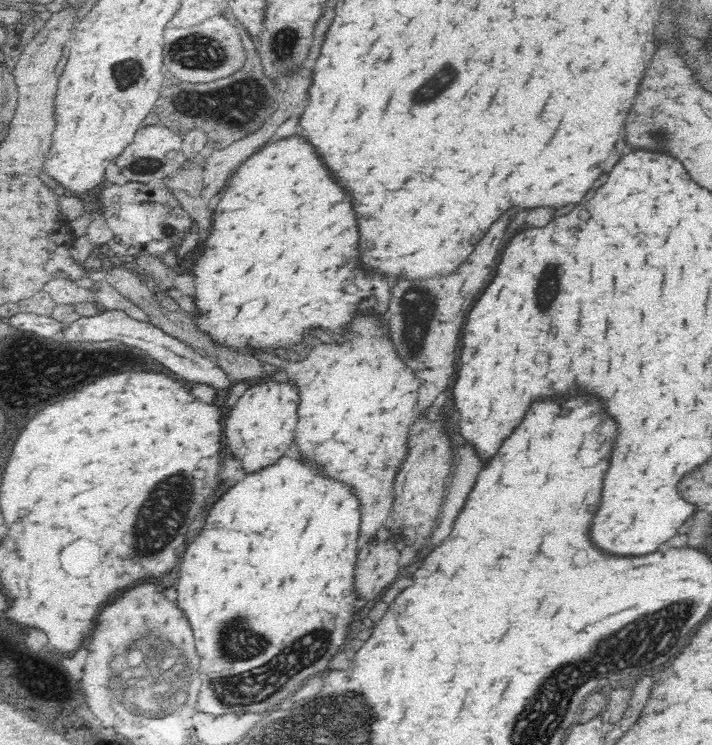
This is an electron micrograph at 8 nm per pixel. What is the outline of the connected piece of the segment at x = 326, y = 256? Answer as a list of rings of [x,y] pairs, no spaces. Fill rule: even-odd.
[[[296,136],[292,140],[282,140],[280,144],[272,144],[264,150],[260,150],[258,154],[254,154],[252,158],[244,161],[234,170],[228,177],[223,191],[216,210],[211,214],[211,223],[205,233],[202,250],[200,254],[196,253],[198,262],[194,262],[194,266],[192,266],[194,286],[196,286],[194,296],[192,296],[194,307],[196,307],[192,314],[192,323],[198,331],[208,336],[216,349],[218,347],[230,349],[246,356],[246,358],[252,357],[252,354],[266,354],[266,352],[275,356],[272,350],[288,350],[288,348],[304,342],[304,336],[308,330],[320,328],[320,330],[328,330],[328,332],[346,334],[346,332],[350,332],[352,320],[360,314],[368,314],[368,316],[376,316],[378,320],[384,320],[384,314],[388,312],[388,304],[392,300],[392,285],[380,275],[370,278],[370,275],[360,274],[354,270],[354,266],[356,266],[356,220],[352,216],[352,208],[350,208],[346,196],[340,192],[340,188],[334,186],[328,172],[324,172],[324,166],[320,164],[318,156],[312,152],[312,148],[308,148],[308,144],[304,144],[304,140],[300,140]]]

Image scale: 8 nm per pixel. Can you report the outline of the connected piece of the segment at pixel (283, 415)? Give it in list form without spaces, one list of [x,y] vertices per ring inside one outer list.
[[[270,374],[265,381],[246,389],[234,405],[226,406],[232,410],[228,410],[228,416],[224,418],[222,444],[226,454],[240,463],[242,476],[265,471],[291,454],[297,425],[296,404],[296,387],[284,378],[277,380]]]

